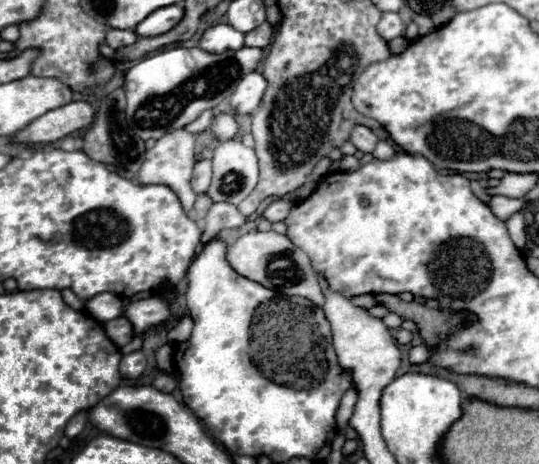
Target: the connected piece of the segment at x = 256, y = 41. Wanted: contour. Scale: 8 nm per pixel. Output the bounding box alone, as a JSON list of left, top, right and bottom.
[246,21,274,49]

